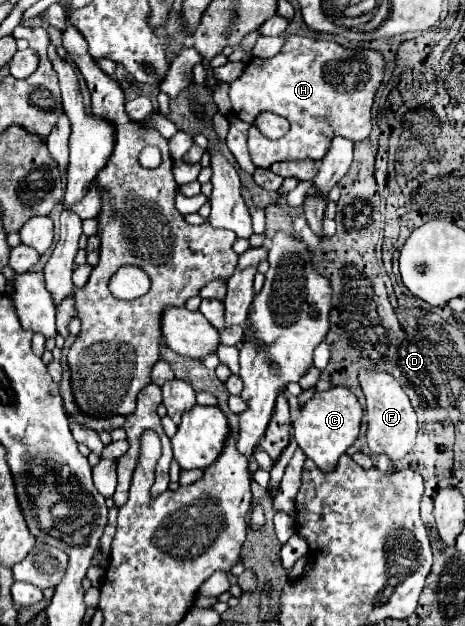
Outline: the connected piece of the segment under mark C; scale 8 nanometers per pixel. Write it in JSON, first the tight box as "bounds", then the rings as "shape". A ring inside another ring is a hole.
{"bounds":[292,386,362,472],"shape":[[[334,386],[326,392],[314,392],[300,412],[300,418],[292,422],[294,438],[302,452],[318,464],[324,472],[334,470],[338,458],[354,444],[360,434],[362,424],[362,406],[358,398],[344,386]]]}

